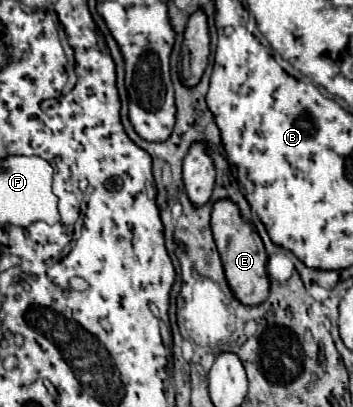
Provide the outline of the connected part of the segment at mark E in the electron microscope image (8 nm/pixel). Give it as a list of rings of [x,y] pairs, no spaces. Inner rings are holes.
[[[216,201],[214,203],[214,211],[212,211],[212,233],[214,233],[214,241],[224,265],[224,273],[226,273],[226,281],[234,293],[234,297],[242,303],[242,305],[260,305],[266,301],[268,291],[270,291],[270,279],[266,273],[266,251],[264,245],[258,237],[258,233],[254,233],[252,225],[246,223],[240,217],[238,207],[232,201]]]

